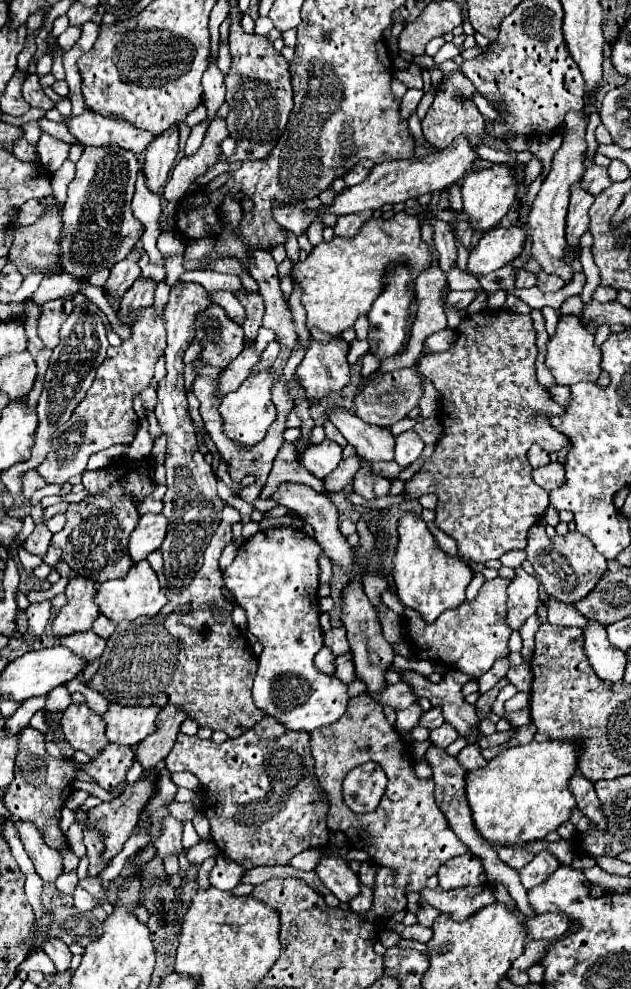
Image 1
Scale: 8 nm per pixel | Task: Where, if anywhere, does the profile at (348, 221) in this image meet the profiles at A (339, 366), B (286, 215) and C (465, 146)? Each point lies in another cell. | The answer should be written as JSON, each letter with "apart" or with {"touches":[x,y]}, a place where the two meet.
{"A":"apart","B":"apart","C":{"touches":[356,212]}}

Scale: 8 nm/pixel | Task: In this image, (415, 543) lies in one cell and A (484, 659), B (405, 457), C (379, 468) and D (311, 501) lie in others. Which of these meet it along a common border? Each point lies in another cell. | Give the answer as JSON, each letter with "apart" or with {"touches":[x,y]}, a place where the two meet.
{"A":{"touches":[438,615]},"B":"apart","C":"apart","D":"apart"}

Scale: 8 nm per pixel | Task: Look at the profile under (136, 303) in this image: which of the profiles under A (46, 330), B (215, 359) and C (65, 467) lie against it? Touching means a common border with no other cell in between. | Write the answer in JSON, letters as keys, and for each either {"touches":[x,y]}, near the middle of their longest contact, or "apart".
{"A":"apart","B":"apart","C":{"touches":[143,309]}}

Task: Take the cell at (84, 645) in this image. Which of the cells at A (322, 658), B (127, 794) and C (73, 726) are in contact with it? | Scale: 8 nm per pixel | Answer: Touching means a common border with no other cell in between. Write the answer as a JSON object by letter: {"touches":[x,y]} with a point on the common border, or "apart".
{"A":"apart","B":"apart","C":"apart"}

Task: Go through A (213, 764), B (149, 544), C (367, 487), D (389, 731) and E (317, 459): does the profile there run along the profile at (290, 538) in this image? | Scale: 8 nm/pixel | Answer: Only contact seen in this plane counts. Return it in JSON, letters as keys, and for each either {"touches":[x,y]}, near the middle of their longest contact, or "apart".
{"A":{"touches":[285,726]},"B":"apart","C":"apart","D":{"touches":[332,722]},"E":"apart"}

